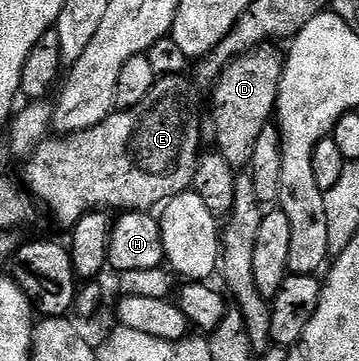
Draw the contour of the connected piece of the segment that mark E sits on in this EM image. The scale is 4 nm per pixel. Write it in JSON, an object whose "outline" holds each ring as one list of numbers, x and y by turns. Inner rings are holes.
{"outline":[[184,76,159,77,148,96,132,109,116,110,92,129,43,140,34,153,27,157,22,182,65,228,74,227,84,215,97,209,150,212,193,187,204,148,203,134,199,86]]}

